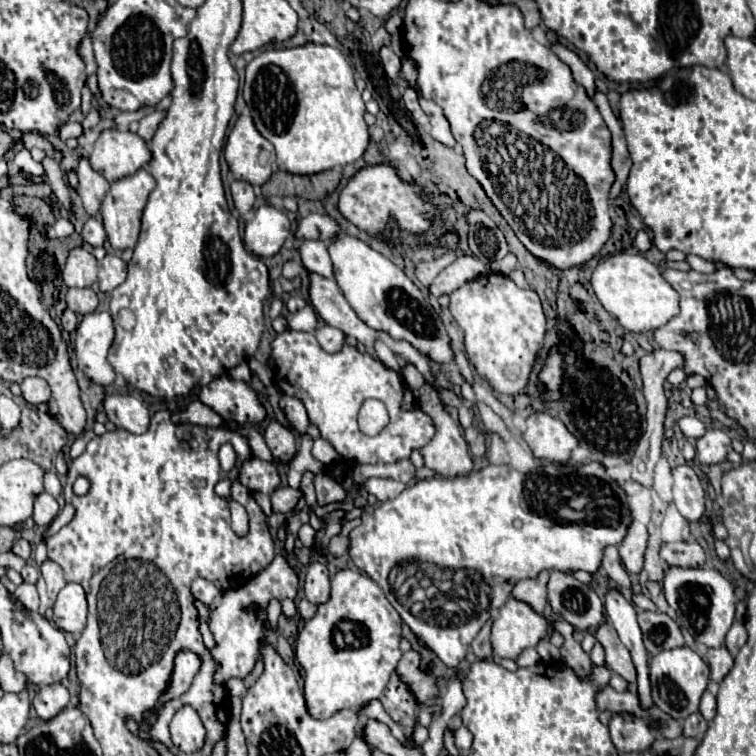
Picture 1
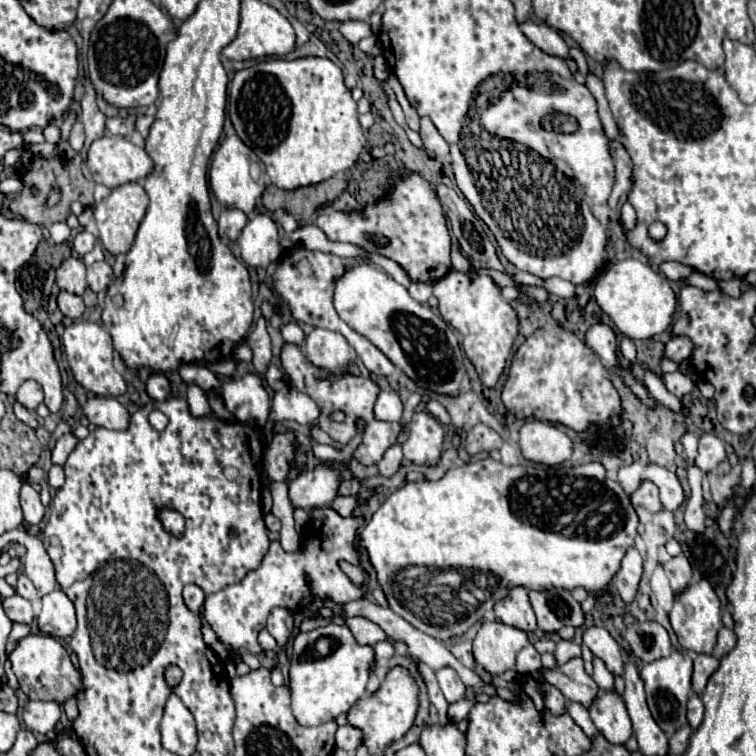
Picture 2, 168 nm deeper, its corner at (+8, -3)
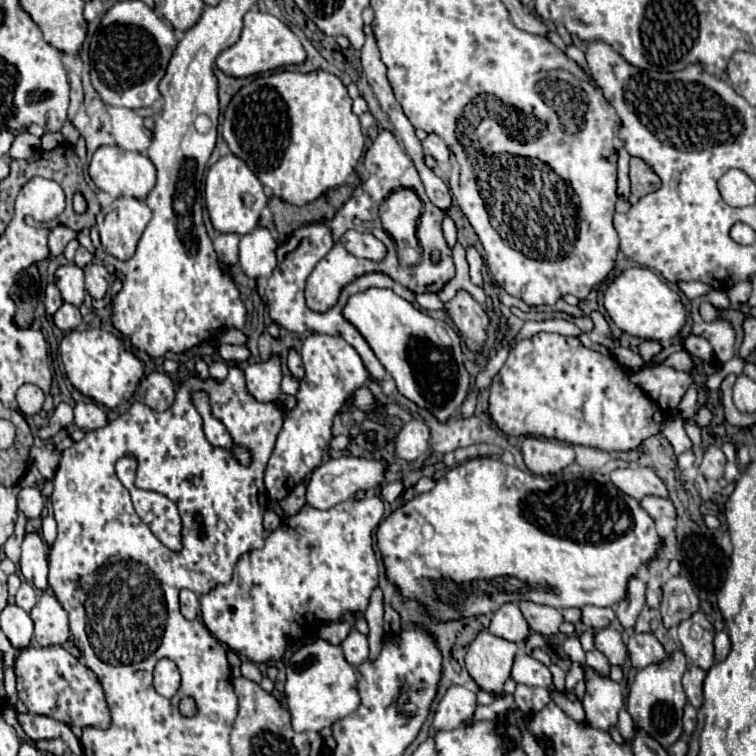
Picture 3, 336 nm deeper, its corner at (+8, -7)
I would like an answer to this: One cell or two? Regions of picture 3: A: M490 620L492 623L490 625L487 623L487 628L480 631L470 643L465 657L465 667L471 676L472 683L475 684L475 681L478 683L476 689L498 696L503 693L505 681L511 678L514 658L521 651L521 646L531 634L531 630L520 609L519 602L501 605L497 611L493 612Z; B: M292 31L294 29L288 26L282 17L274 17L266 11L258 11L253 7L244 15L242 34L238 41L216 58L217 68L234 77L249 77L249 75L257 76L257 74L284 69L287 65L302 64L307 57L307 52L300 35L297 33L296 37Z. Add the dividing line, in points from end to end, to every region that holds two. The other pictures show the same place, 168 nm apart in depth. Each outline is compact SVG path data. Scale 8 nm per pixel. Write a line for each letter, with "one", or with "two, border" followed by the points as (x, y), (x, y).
A: two, border (487, 627), (497, 636), (516, 642), (520, 646)
B: one

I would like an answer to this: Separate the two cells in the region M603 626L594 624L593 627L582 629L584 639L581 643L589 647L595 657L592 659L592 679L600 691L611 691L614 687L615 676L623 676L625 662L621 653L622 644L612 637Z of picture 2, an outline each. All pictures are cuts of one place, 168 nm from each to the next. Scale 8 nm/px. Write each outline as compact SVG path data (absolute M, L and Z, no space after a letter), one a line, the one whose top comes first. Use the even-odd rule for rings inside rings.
M594 624L593 627L582 629L584 639L581 643L589 647L595 657L602 659L615 676L623 676L625 662L621 653L622 644L612 637L603 626Z
M593 657L592 659L593 665L593 674L592 679L598 685L600 691L611 691L614 687L614 678L615 675L608 668L606 668L606 664L602 659L598 657Z

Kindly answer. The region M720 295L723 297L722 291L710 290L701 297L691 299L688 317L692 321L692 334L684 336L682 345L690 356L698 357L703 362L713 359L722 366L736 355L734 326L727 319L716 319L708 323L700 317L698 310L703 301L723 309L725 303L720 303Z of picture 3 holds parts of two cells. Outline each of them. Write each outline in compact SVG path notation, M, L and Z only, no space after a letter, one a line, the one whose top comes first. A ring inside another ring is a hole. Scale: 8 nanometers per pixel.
M710 290L709 293L701 297L691 299L690 306L688 307L688 317L692 321L692 334L704 337L712 345L713 361L722 366L736 355L734 326L727 319L716 319L708 323L700 317L698 310L703 301L723 309L725 303L720 303L720 295L723 297L722 291Z
M689 334L684 336L684 341L682 342L683 350L687 351L692 357L698 357L701 361L710 361L713 359L713 349L712 345L699 335Z

